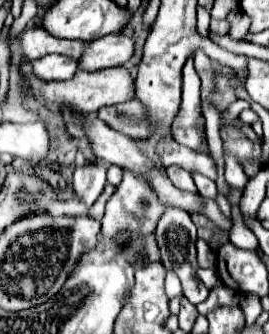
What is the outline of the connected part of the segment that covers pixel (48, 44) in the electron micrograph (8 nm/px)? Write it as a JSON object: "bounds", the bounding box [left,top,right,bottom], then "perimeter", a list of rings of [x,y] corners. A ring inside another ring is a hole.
{"bounds":[21,27,85,59],"perimeter":[[[43,27],[25,31],[21,41],[21,51],[27,59],[39,59],[49,53],[61,53],[61,55],[71,55],[73,59],[79,59],[79,55],[83,55],[83,47],[85,47],[83,41],[55,39],[53,35],[47,35]]]}

